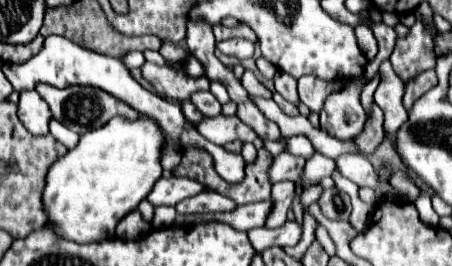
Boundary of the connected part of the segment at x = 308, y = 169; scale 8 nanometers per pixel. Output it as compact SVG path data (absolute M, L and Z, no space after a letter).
M314 154L308 162L306 162L306 166L304 166L304 170L302 170L302 174L300 174L300 182L296 184L300 190L306 190L306 188L310 188L310 186L316 186L316 184L320 184L320 180L322 178L326 178L326 176L330 176L332 174L332 160L330 158L326 158L326 156L322 156L322 154Z

